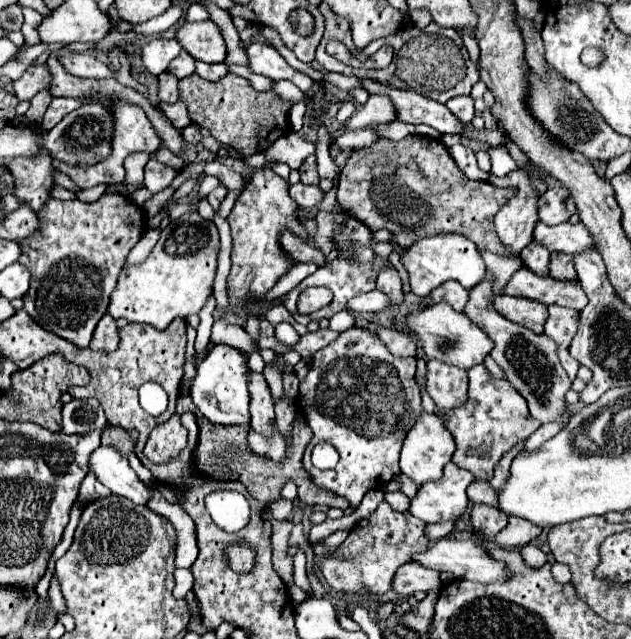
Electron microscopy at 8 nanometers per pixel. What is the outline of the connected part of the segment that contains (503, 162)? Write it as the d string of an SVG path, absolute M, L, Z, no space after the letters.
M488 147L488 155L492 161L492 173L498 177L504 177L510 171L518 169L518 165L514 163L514 159L510 157L506 147Z

